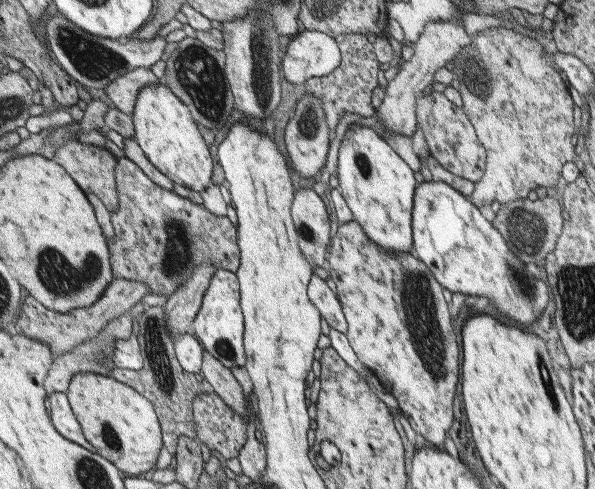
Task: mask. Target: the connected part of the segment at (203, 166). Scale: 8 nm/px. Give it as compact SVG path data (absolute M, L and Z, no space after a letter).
M165 82L146 85L134 111L135 139L147 157L175 183L195 192L213 183L215 159L205 143L190 107Z

